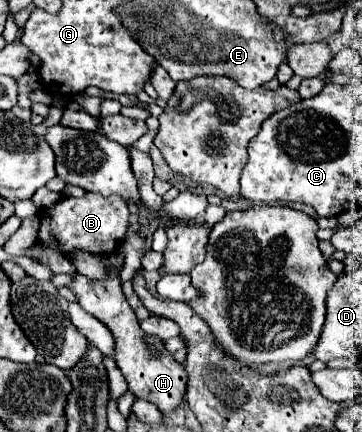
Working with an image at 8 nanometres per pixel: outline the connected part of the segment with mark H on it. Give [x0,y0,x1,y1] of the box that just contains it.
[70,252,188,414]

